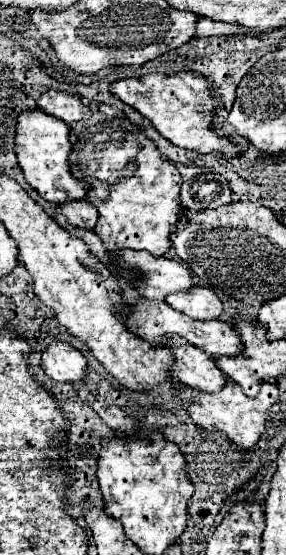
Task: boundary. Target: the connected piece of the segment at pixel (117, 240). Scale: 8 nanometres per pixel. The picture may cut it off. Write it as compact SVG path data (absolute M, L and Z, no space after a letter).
M143 148L135 158L135 176L117 184L99 184L87 196L89 202L99 210L95 234L103 240L107 252L119 252L119 248L147 250L153 256L167 256L171 248L171 232L177 226L181 206L179 188L181 174L177 166L167 160L157 148Z

